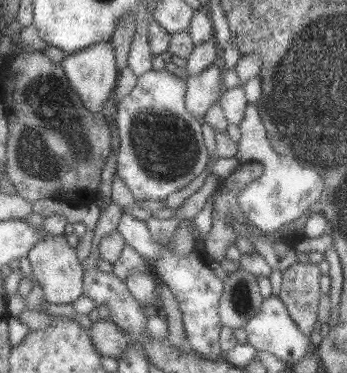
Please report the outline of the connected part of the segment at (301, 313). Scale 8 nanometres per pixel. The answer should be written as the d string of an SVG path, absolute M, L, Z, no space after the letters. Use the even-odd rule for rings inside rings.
M295 262L282 272L282 286L278 298L285 304L297 328L311 336L317 320L321 272L317 264Z

